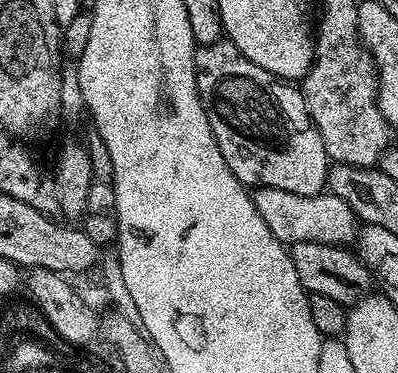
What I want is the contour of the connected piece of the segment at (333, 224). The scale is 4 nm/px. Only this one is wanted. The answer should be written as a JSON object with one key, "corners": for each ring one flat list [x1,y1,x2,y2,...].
{"corners":[[256,188,252,192,256,210,260,210,260,218,268,222,268,230,276,234,281,244,292,245,296,242,324,242,325,244,336,244,339,246,350,246,355,243,360,231,360,221,354,211,335,192,323,190,316,196,305,196,304,194,288,194,288,190,276,190,275,188]]}

